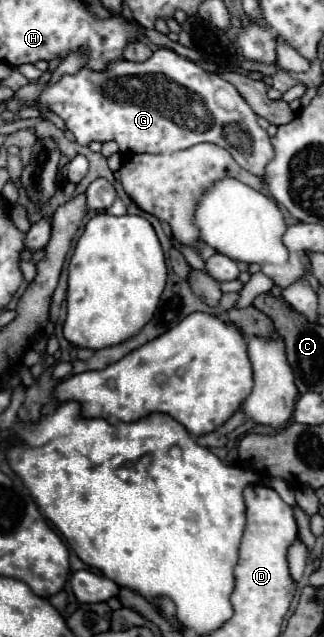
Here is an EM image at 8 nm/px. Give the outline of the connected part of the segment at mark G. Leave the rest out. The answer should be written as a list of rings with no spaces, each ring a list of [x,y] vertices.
[[[157,49],[147,61],[131,63],[131,61],[115,61],[107,71],[91,71],[83,67],[77,75],[65,75],[55,85],[49,85],[41,103],[51,107],[57,113],[67,129],[75,135],[79,145],[89,145],[91,141],[117,141],[121,153],[153,153],[153,155],[169,155],[177,149],[189,149],[197,143],[215,143],[227,149],[233,159],[249,173],[263,177],[267,163],[275,157],[273,145],[265,129],[259,127],[257,115],[247,105],[247,101],[239,95],[239,91],[227,83],[221,75],[209,73],[197,63],[177,55],[173,49]]]

